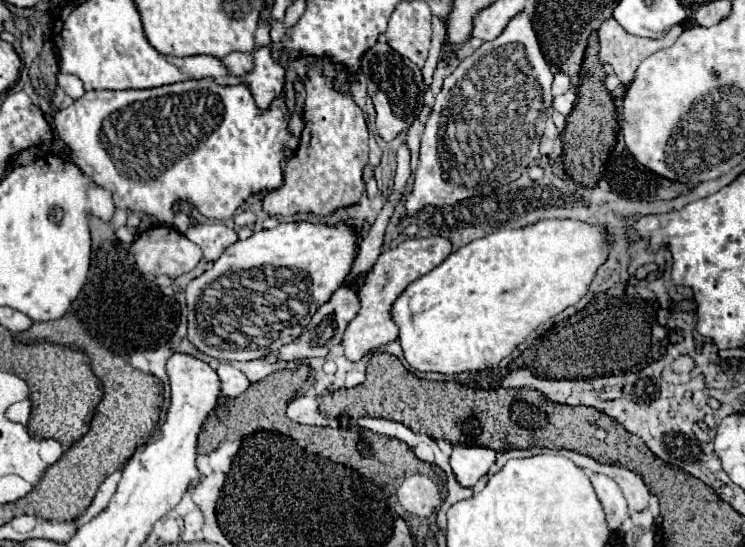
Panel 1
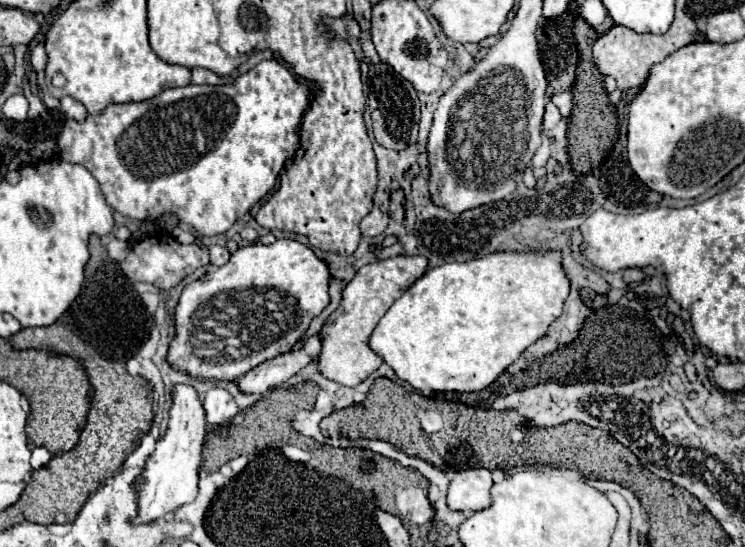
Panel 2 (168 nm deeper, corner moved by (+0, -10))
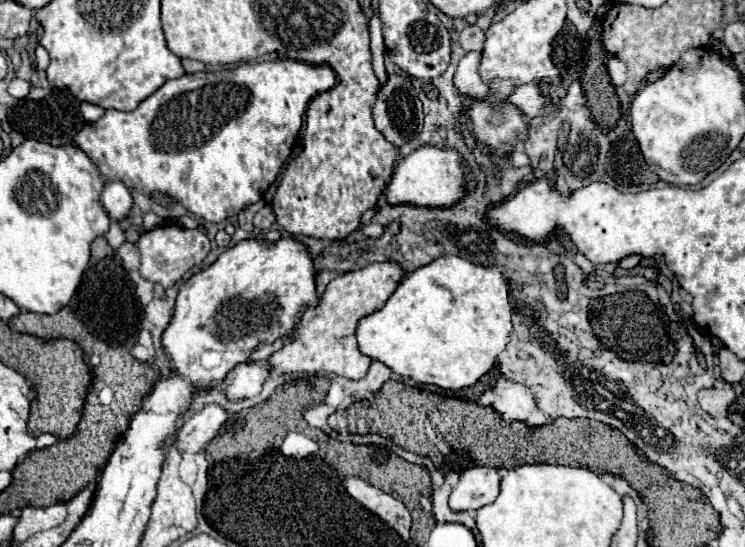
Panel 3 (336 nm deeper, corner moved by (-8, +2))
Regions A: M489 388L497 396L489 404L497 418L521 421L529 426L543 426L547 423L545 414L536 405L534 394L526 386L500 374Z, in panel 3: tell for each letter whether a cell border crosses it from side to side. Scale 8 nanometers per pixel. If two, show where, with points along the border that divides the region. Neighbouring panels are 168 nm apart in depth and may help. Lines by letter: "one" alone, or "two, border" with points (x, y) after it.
A: one

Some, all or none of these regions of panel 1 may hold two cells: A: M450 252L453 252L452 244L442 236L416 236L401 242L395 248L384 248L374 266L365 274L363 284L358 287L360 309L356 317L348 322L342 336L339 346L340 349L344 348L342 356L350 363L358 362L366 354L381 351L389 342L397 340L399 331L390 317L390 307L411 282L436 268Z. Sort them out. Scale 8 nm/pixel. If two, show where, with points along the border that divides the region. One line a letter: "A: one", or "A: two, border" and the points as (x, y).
A: one

